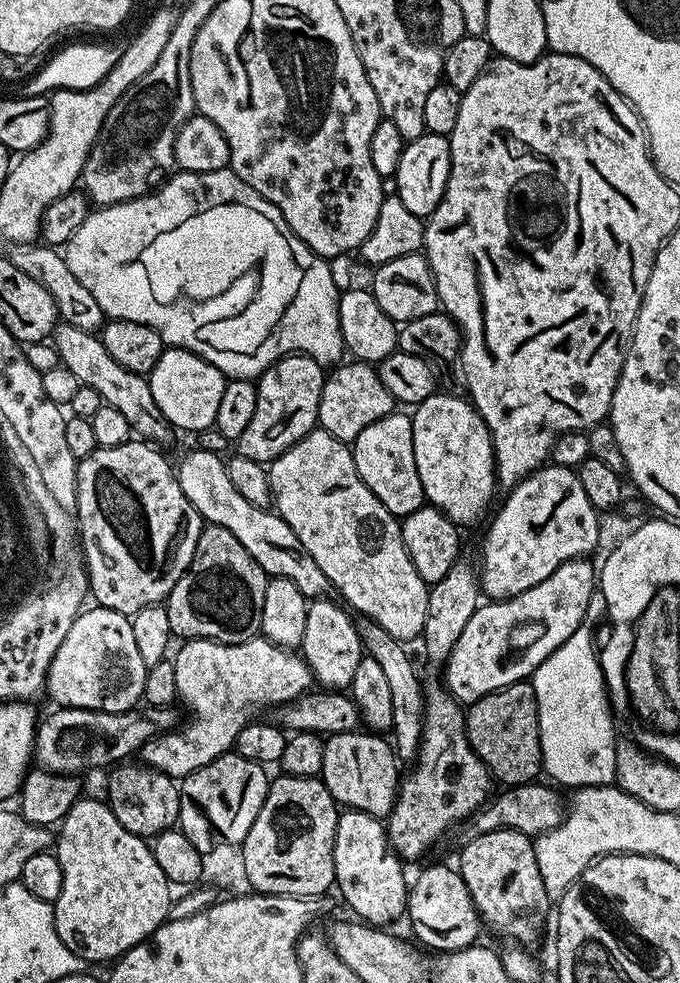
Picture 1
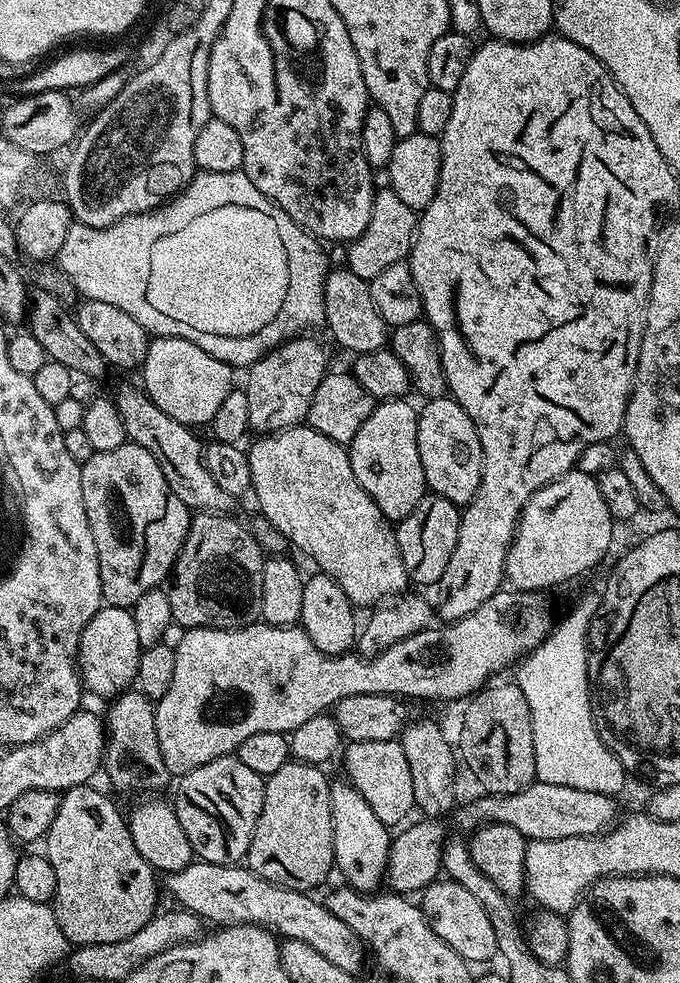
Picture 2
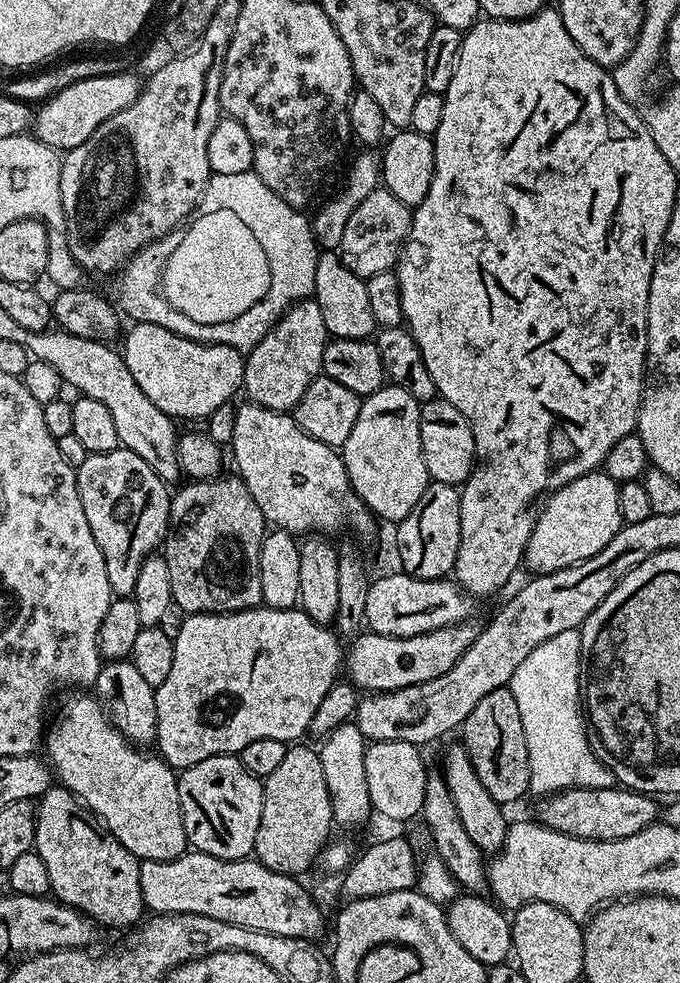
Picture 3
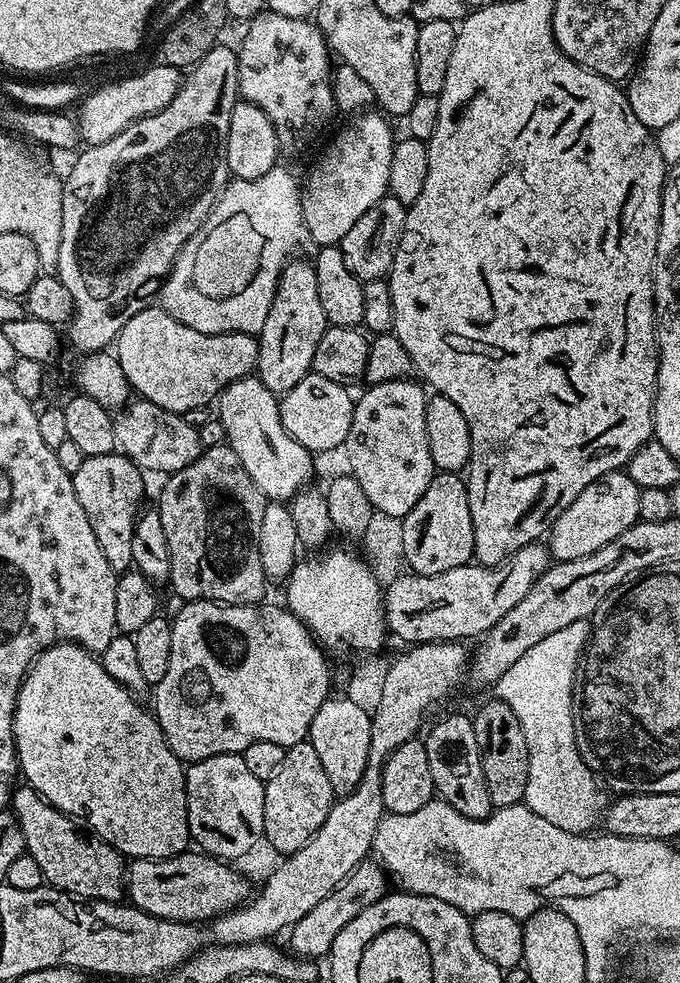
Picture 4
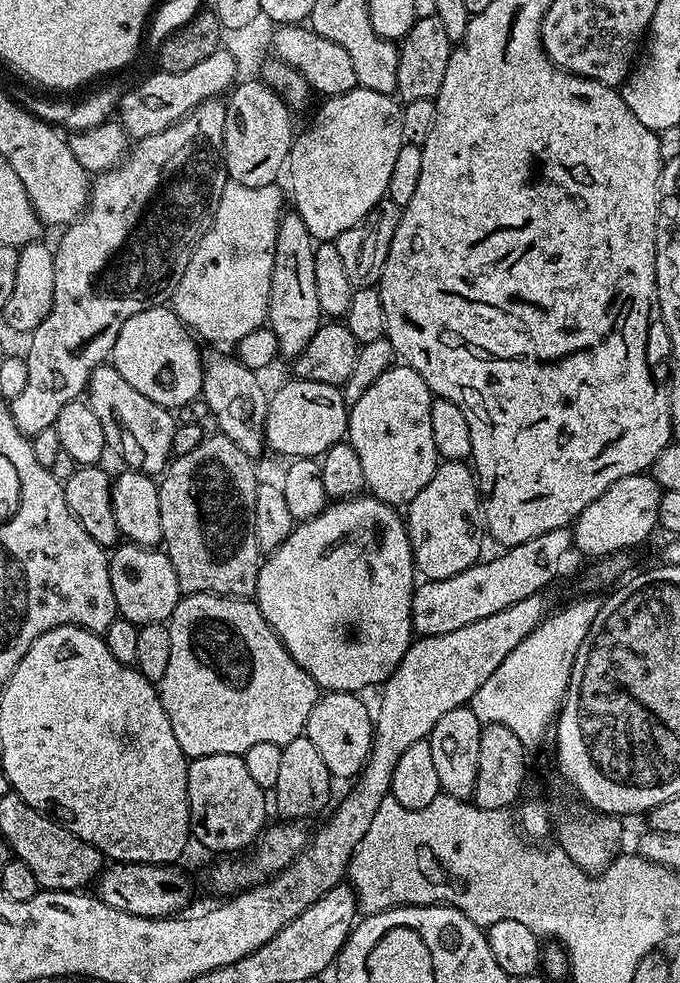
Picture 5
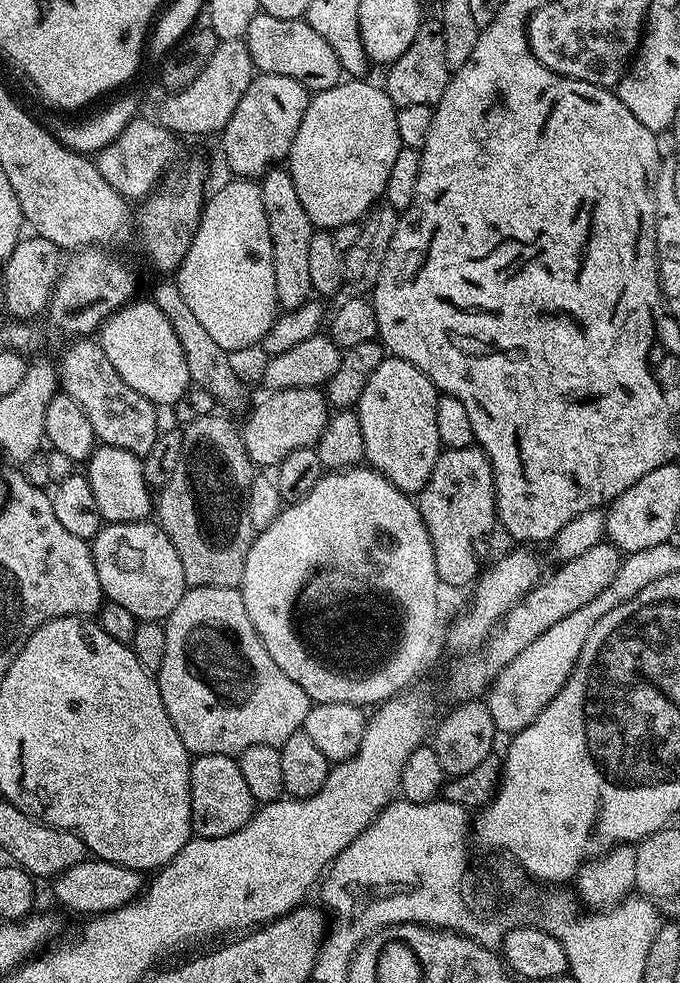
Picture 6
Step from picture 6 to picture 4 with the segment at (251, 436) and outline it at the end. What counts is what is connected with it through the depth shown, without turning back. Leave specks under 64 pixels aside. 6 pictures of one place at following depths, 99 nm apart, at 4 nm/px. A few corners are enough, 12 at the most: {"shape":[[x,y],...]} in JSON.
{"shape":[[309,372],[279,397],[280,421],[313,454],[343,449],[356,409]]}

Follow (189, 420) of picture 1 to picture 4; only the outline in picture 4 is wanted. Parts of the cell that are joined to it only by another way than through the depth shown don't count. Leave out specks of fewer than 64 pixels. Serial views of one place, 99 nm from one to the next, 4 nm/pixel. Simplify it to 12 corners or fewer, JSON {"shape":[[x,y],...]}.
{"shape":[[141,307],[114,341],[133,393],[211,405],[255,373],[244,332],[202,334]]}

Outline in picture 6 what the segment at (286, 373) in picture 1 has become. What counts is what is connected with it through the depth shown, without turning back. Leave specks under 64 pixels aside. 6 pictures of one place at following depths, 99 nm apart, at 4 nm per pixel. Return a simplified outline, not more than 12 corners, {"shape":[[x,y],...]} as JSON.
{"shape":[[287,167],[259,185],[272,243],[276,302],[313,295],[310,222]]}

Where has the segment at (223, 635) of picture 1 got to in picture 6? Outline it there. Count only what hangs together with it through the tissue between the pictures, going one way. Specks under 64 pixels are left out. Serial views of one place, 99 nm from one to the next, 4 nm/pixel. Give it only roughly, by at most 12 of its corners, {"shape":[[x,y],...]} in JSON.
{"shape":[[220,415],[183,429],[158,523],[188,588],[240,588],[254,465]]}

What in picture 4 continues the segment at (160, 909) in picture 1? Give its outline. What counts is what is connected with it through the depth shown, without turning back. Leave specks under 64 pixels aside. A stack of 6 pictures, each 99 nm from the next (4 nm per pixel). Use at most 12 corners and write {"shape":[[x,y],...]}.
{"shape":[[32,788],[10,796],[27,855],[76,898],[120,902],[126,860]]}

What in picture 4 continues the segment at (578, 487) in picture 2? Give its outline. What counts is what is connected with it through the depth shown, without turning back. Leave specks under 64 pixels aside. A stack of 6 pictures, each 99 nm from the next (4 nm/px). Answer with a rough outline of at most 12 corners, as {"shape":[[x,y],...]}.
{"shape":[[627,471],[595,480],[552,524],[553,561],[586,558],[640,520]]}

